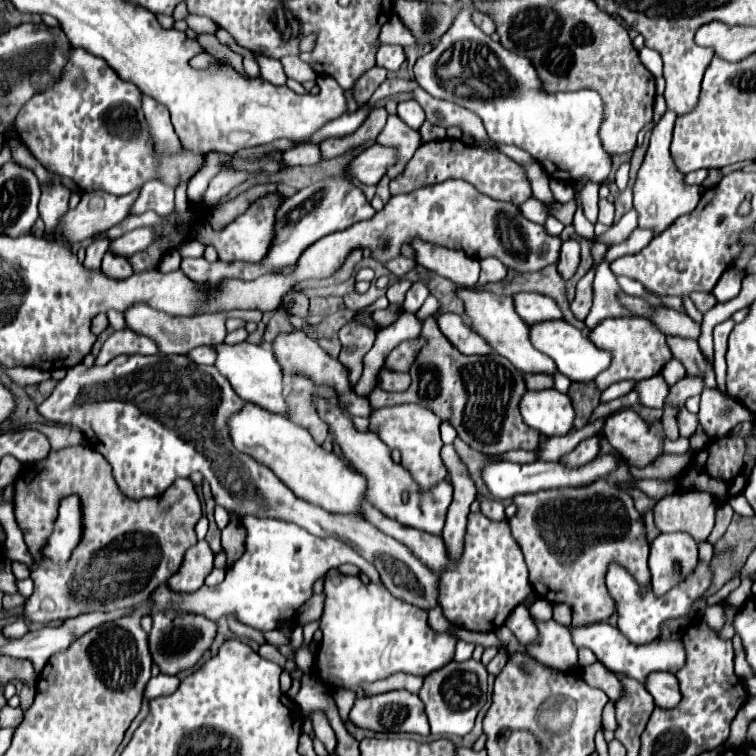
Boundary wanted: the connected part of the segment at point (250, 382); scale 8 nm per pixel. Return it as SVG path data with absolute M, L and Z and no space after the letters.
M220 343L216 347L218 359L216 359L216 369L230 381L232 389L248 403L256 403L262 409L268 409L272 413L284 415L288 413L288 403L284 399L284 387L282 387L282 367L276 361L276 355L272 349L264 349L260 345L252 343L240 343L240 345L226 345Z

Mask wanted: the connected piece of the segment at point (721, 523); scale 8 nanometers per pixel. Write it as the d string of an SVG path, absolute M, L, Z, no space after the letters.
M720 503L718 513L716 513L716 525L714 525L714 529L712 529L710 537L708 537L710 543L716 543L716 541L724 535L726 527L728 527L728 523L730 523L730 519L732 519L732 513L734 513L734 511L732 511L732 507L730 507L728 503Z

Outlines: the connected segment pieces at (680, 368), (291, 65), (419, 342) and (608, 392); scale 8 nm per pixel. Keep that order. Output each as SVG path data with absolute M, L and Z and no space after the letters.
M672 357L672 359L664 365L662 375L664 375L664 379L666 379L668 385L674 385L674 383L678 383L678 381L686 375L686 369L684 369L684 365L682 365L676 357Z
M284 57L284 59L280 59L280 63L284 65L286 75L290 79L296 79L298 83L306 83L306 81L314 81L316 79L314 69L308 63L300 61L298 57Z
M422 335L402 341L400 345L396 345L388 357L384 359L384 367L382 369L390 369L394 373L408 373L410 367L416 361L416 355L426 347L426 339Z
M618 381L618 383L612 383L608 389L602 391L602 401L612 401L612 399L616 399L620 395L626 395L626 393L630 393L634 389L634 385L636 385L636 381Z

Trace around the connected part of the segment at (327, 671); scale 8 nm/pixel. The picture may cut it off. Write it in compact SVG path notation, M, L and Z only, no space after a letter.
M336 569L326 573L324 581L324 615L320 619L320 629L324 633L322 643L318 647L318 653L314 657L312 673L316 673L326 685L336 689L348 689L356 693L356 699L370 697L360 683L372 683L378 679L386 679L392 673L406 671L406 673L432 673L434 669L444 667L454 657L454 645L456 639L444 633L434 633L428 627L428 615L426 611L400 601L394 597L386 585L382 583L362 583L356 575L342 575Z

